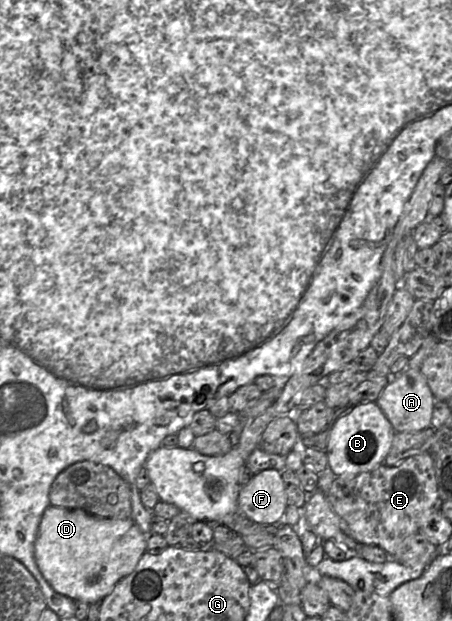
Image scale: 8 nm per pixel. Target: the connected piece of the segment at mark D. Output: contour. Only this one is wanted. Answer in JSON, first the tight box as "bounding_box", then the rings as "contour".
{"bounding_box":[34,505,147,604],"contour":[[[49,505],[39,524],[34,543],[34,557],[43,577],[57,593],[74,601],[92,604],[101,602],[121,579],[135,569],[147,551],[147,536],[132,518],[106,519],[94,516],[83,509],[66,509]]]}

